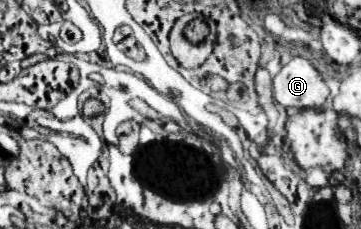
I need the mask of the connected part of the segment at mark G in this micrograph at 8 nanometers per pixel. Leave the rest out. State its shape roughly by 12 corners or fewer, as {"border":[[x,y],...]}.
{"border":[[293,57],[273,79],[283,107],[323,107],[329,87]]}

